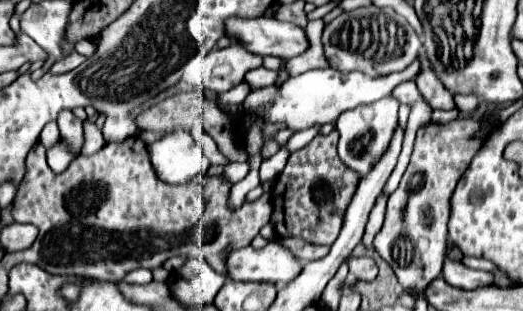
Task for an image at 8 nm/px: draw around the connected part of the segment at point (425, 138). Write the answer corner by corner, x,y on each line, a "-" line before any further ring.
465,117
445,125
429,123
417,131
411,163
397,191
387,201
385,223
373,241
375,251
391,265
405,289
423,291
431,279
441,275
447,249
449,199
459,177
487,139
479,137
481,129
483,123

